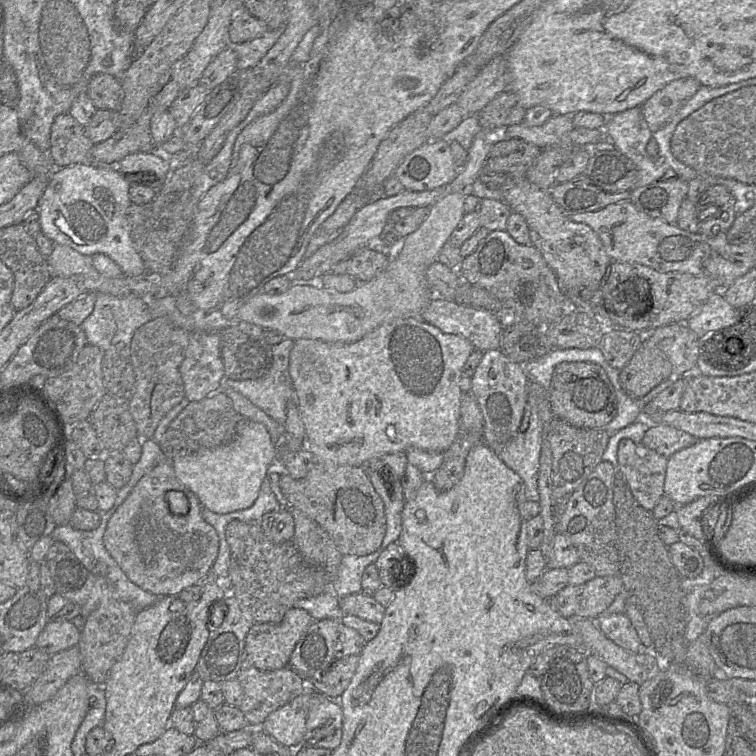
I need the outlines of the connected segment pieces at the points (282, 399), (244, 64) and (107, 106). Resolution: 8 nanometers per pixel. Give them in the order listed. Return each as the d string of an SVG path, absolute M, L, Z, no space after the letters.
M284 338L278 344L272 346L272 365L265 376L242 381L224 378L220 390L237 391L276 422L283 425L287 418L287 408L291 404L295 404L295 390L289 374L289 357L293 346L294 340Z
M285 27L274 30L269 29L259 38L239 44L230 43L229 47L237 55L237 71L247 70L257 66L281 36L284 29Z
M107 73L94 75L87 92L96 109L118 112L122 106L124 92L120 80Z

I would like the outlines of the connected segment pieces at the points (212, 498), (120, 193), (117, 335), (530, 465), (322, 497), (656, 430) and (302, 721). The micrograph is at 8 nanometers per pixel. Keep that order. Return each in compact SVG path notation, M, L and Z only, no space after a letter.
M242 419L235 438L228 444L171 460L178 480L195 494L203 507L217 514L249 508L261 484L275 466L275 447L262 423Z
M75 164L54 169L36 209L41 232L55 244L68 246L82 255L93 256L102 253L109 256L121 268L123 276L143 277L146 267L134 247L131 226L125 216L126 209L132 204L129 187L130 183L114 165Z
M97 293L93 311L80 327L85 333L88 344L99 347L103 352L115 351L121 358L128 360L134 332L152 319L153 316L147 306L147 300L143 300L136 295L120 298Z
M536 404L530 406L527 429L519 432L499 452L499 459L522 479L527 501L538 501L538 469L543 435L543 423Z
M316 462L307 476L294 479L282 473L279 486L289 503L319 524L342 555L366 556L382 544L386 533L384 503L375 491L365 467L325 467Z
M652 424L642 442L647 448L669 458L676 452L697 443L698 439L682 430L665 424Z
M308 688L306 692L291 702L273 711L256 729L267 733L277 743L296 749L301 744L305 734L312 692L314 691Z

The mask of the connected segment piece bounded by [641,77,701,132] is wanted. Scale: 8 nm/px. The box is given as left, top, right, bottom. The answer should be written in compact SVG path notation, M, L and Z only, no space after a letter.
M687 77L672 81L655 92L641 105L649 129L654 132L666 125L700 86L698 80Z

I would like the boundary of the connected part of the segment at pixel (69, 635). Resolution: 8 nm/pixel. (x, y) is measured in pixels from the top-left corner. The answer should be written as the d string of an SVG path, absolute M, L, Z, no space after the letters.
M48 621L39 633L35 647L51 656L77 646L79 637L80 630L71 621Z

